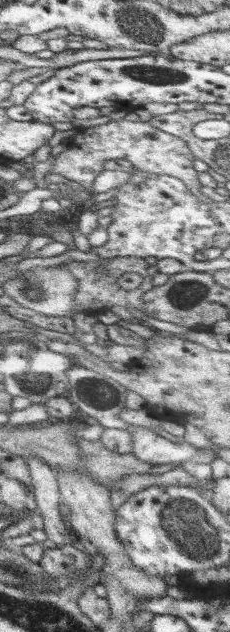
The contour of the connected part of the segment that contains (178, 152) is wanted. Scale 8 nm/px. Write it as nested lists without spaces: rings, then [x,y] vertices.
[[[126,119],[109,120],[108,122],[80,129],[77,135],[69,140],[68,148],[62,150],[53,161],[50,174],[62,176],[73,185],[92,191],[92,183],[96,176],[103,171],[105,162],[122,159],[128,161],[138,172],[153,175],[168,175],[178,179],[202,203],[209,203],[209,199],[199,192],[197,175],[192,168],[195,157],[190,153],[184,141],[173,135],[164,133],[152,127],[150,122],[126,121]]]

